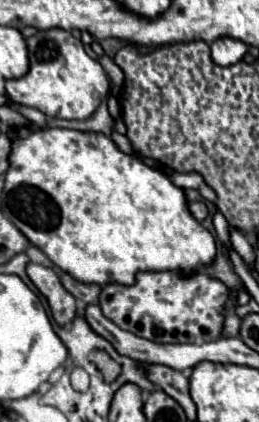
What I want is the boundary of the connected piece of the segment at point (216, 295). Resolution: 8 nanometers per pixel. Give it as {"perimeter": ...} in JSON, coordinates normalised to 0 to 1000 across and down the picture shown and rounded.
{"perimeter":[[[541,645],[517,678],[417,673],[386,697],[386,730],[456,777],[541,801],[649,815],[734,810],[780,815],[842,806],[857,787],[857,735],[880,706],[880,682],[788,645],[703,659],[687,645]]]}

